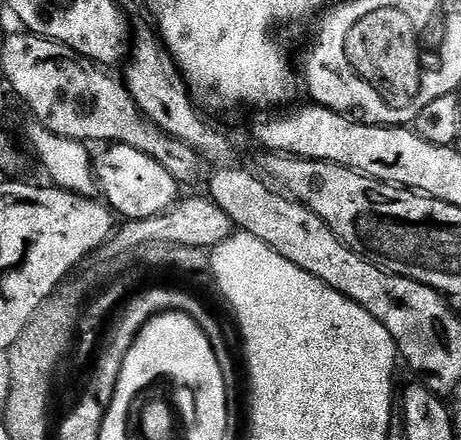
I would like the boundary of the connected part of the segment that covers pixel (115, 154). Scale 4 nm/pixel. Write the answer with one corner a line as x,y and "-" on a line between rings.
108,145
101,151
104,152
100,156
97,154
94,159
95,179
99,194
105,195
103,198
107,206
117,216
124,215
120,217
125,220
154,217
177,202
176,179
170,177
170,173
166,173
166,169
162,169
162,165
154,161
154,157
146,157
146,153
138,153
138,149
119,145

